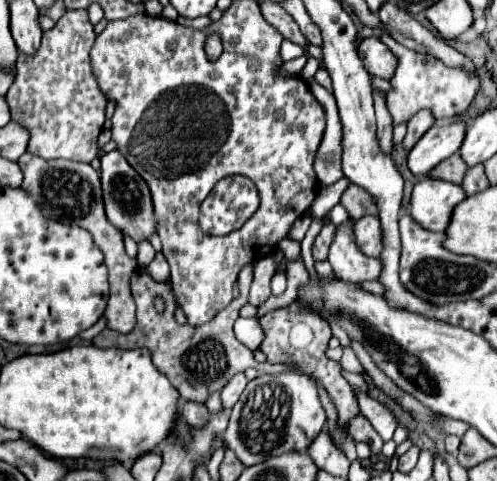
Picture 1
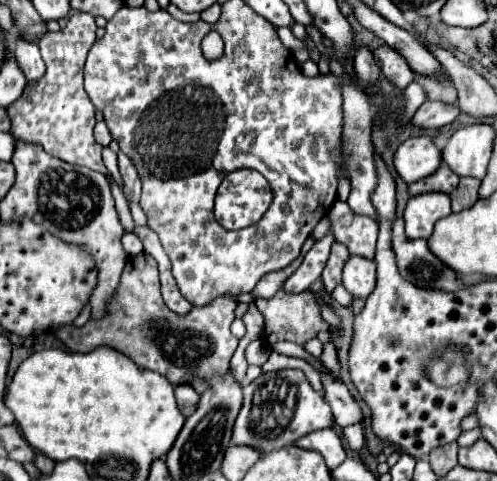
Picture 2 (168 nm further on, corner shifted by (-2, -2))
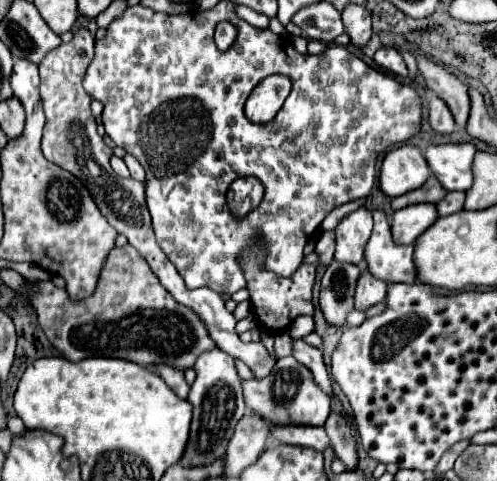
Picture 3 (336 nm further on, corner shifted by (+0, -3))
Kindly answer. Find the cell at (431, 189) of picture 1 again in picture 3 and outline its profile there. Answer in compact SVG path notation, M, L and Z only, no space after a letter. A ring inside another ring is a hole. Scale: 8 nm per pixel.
M409 205L395 211L391 221L391 233L395 243L411 245L431 223L437 221L435 205Z

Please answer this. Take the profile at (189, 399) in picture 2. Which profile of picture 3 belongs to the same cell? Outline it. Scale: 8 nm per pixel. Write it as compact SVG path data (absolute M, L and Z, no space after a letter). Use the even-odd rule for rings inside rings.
M159 365L155 367L155 371L163 377L163 381L167 383L167 387L171 391L177 393L177 397L181 399L187 399L187 393L189 393L189 385L185 383L185 377L183 377L183 371L177 371L177 369L169 369L167 365Z

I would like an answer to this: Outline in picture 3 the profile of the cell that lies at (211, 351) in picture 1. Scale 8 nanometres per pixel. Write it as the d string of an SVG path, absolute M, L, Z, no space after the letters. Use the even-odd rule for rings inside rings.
M131 245L115 247L99 277L95 293L83 301L71 301L65 289L43 281L35 293L35 311L39 325L55 349L69 361L95 357L119 357L137 365L169 365L173 369L191 369L205 349L215 349L207 337L207 327L185 305L179 305L161 285L147 261ZM135 329L135 331L133 331ZM119 333L119 343L117 335ZM137 333L137 335L135 335ZM127 335L127 339L123 337ZM133 335L133 339L131 339ZM115 337L115 341L113 341ZM127 343L127 345L121 345Z

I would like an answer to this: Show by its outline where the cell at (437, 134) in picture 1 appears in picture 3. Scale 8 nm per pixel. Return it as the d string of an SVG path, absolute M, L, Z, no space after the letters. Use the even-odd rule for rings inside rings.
M401 145L385 155L379 183L385 195L399 197L407 191L419 189L419 185L423 185L429 175L429 165L419 147Z

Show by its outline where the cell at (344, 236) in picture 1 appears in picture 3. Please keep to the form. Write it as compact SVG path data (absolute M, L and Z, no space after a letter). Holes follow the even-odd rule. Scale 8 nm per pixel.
M363 269L355 287L355 309L365 311L369 305L383 301L385 293L387 293L387 283L379 281L377 277L371 277L371 273Z

